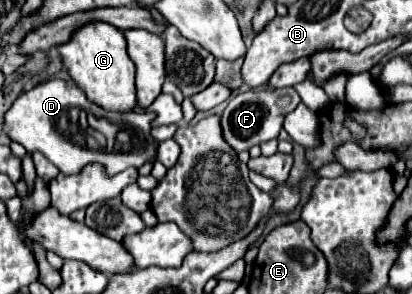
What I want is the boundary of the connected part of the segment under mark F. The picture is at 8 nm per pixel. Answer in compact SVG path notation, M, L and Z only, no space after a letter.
M260 88L260 90L248 90L242 94L236 94L224 114L222 114L222 130L224 130L224 138L226 142L236 150L248 150L254 144L262 144L266 140L278 138L280 130L282 130L282 122L284 116L288 112L292 112L298 104L300 104L300 96L294 88L280 88L280 90L268 90L268 88Z

